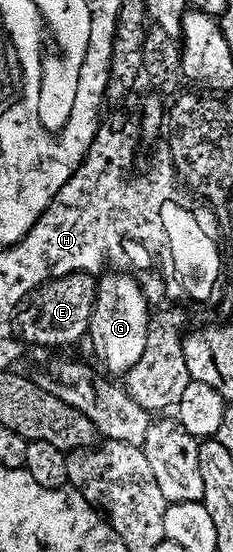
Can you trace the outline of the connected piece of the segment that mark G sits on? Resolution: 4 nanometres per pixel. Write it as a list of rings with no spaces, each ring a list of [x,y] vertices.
[[[101,274],[96,285],[96,304],[88,326],[87,338],[92,339],[92,351],[97,359],[95,362],[109,376],[120,377],[134,366],[138,357],[142,357],[142,349],[146,347],[150,322],[147,303],[149,300],[146,298],[145,288],[141,285],[139,287],[132,280],[131,274],[108,274]]]

